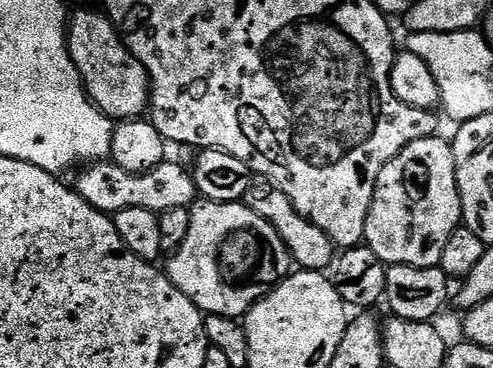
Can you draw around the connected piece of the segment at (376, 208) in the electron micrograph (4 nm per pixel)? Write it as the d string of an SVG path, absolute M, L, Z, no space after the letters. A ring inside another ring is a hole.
M441 136L415 140L395 156L379 172L377 187L371 200L371 208L367 212L364 245L369 247L379 260L389 266L410 266L411 268L431 268L440 266L443 248L447 248L447 240L451 240L451 232L455 232L461 221L461 201L455 176L455 156L453 147Z

